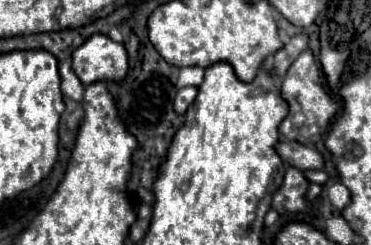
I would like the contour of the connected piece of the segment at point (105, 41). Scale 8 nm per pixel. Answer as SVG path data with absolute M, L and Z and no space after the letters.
M93 35L73 51L73 71L83 85L121 81L127 75L127 51L107 35Z

